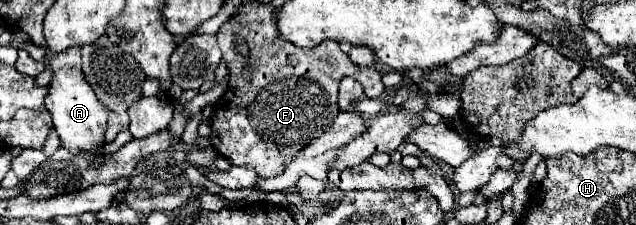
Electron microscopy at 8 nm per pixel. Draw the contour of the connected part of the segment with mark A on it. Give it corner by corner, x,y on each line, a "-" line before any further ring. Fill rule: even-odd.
80,47
66,49
64,53
48,53
46,49
46,61
54,73
48,85
46,109
52,115
54,129
60,135
62,145
72,153
78,153
78,151
94,153
104,145
104,131
106,131
106,121
110,111
96,99
92,87
88,85
80,69

